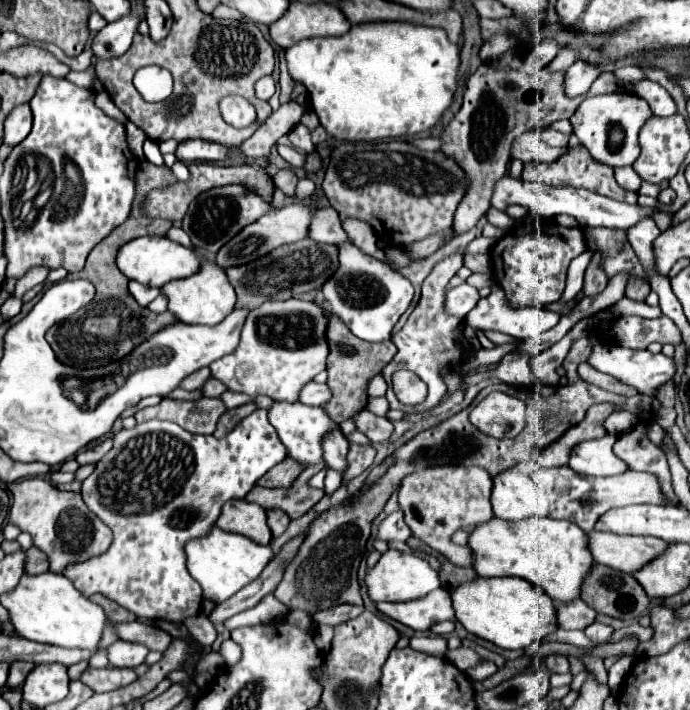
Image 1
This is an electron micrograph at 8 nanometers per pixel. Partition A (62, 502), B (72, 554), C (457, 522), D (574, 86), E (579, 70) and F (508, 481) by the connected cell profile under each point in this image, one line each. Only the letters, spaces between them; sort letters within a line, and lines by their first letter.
A B
C
D E
F

